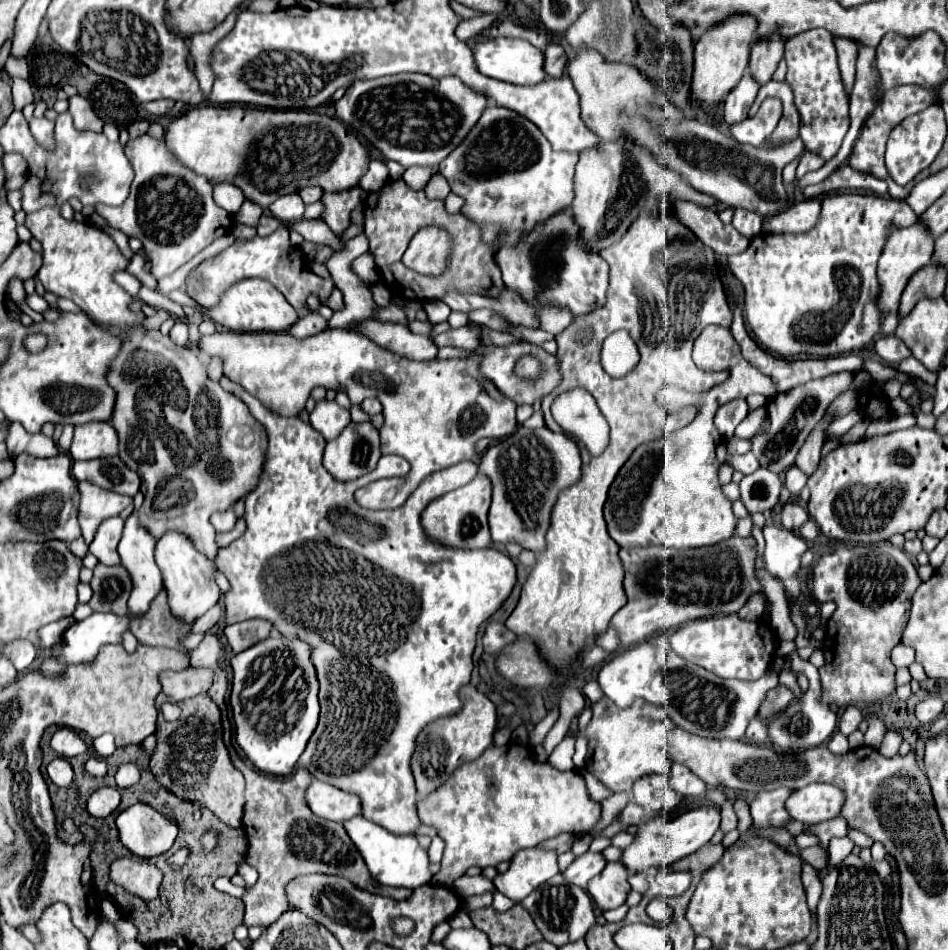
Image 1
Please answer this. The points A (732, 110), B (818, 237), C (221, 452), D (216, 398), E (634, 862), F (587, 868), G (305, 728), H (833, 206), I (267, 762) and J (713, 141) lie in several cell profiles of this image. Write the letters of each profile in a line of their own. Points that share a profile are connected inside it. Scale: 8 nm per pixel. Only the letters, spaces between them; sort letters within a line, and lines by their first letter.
A
B H
C D
E
F
G I
J

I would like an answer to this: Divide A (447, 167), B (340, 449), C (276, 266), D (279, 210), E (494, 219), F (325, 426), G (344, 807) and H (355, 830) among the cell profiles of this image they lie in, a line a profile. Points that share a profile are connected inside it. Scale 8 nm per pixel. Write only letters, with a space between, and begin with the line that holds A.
A E
B
C
D
F
G
H

